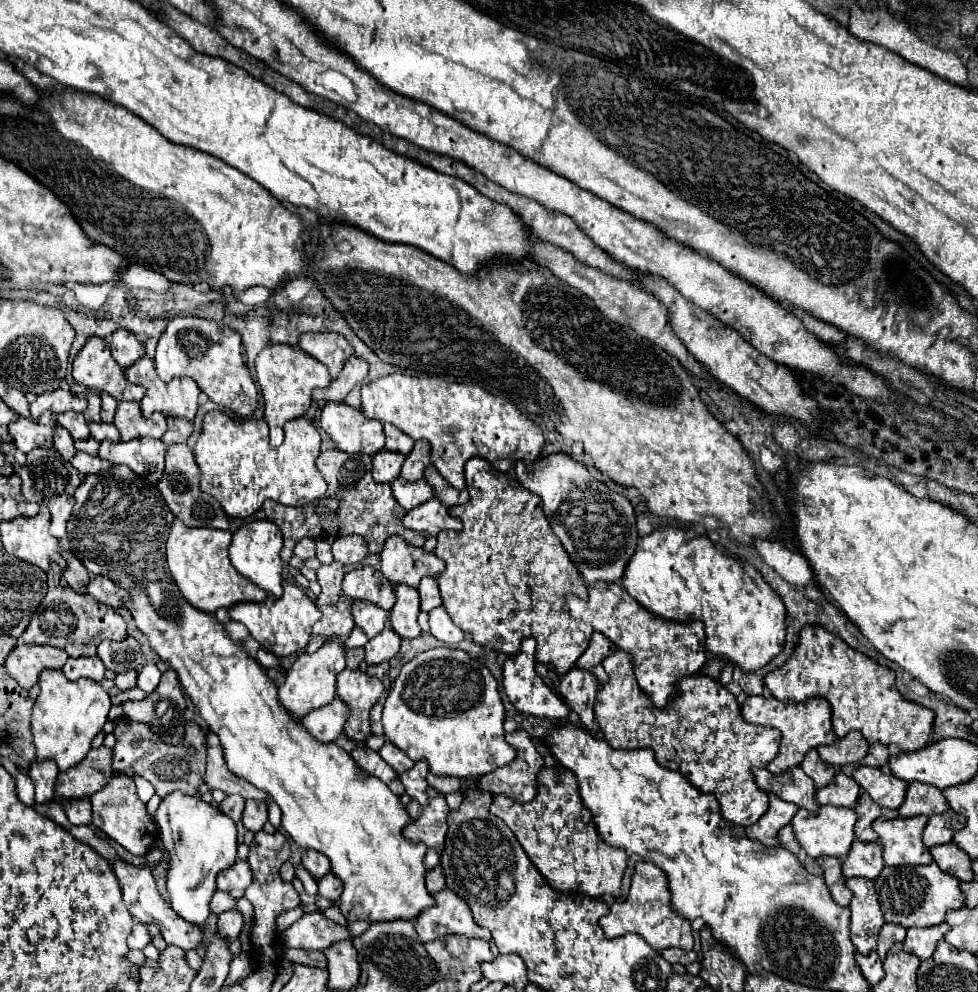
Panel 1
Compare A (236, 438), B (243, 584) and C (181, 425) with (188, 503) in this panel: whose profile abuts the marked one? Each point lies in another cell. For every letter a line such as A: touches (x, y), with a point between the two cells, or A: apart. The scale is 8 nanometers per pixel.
A: touches (204, 491)
B: touches (200, 526)
C: touches (176, 443)

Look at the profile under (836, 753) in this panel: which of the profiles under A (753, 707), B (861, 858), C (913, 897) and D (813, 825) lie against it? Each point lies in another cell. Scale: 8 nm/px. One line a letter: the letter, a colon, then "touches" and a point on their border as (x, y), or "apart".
A: touches (826, 744)
B: apart
C: apart
D: apart

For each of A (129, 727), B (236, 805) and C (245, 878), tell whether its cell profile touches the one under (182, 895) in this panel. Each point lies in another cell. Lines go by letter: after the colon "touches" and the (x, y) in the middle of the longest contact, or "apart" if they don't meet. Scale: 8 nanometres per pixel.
A: touches (179, 791)
B: touches (225, 814)
C: touches (221, 871)

